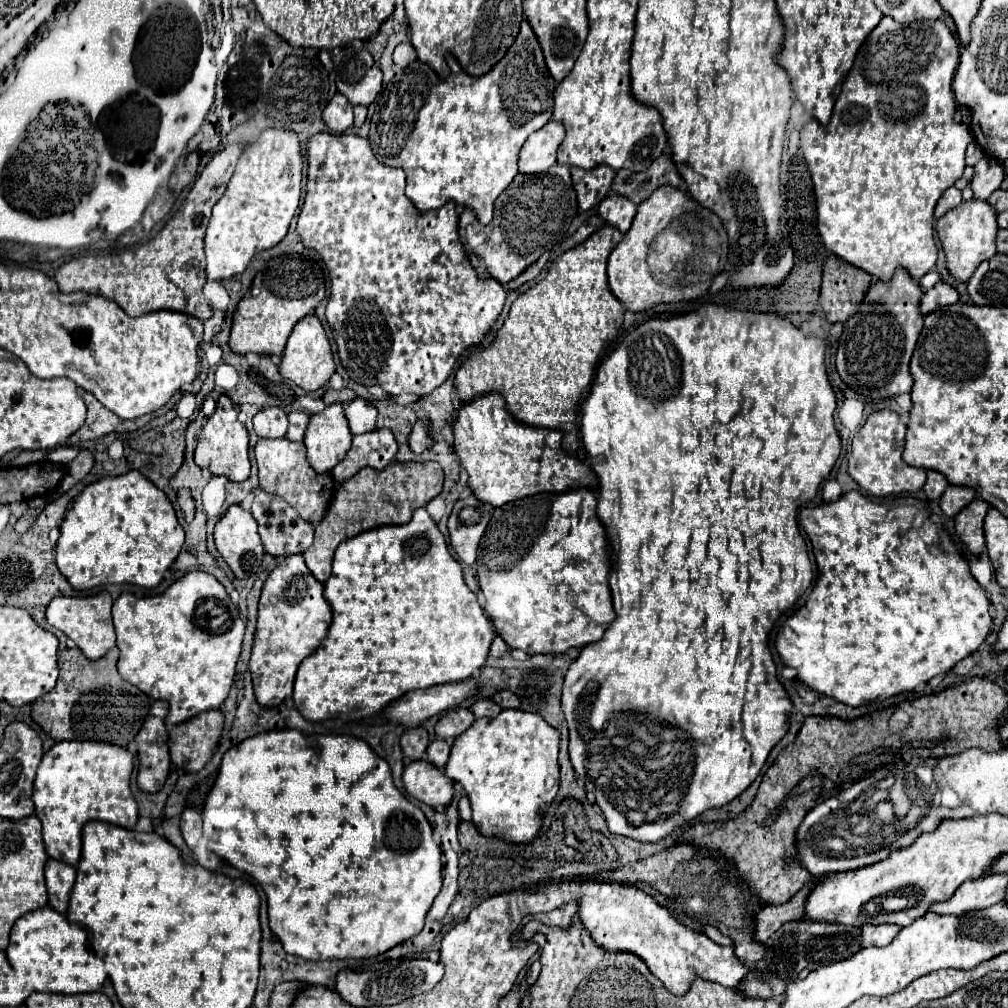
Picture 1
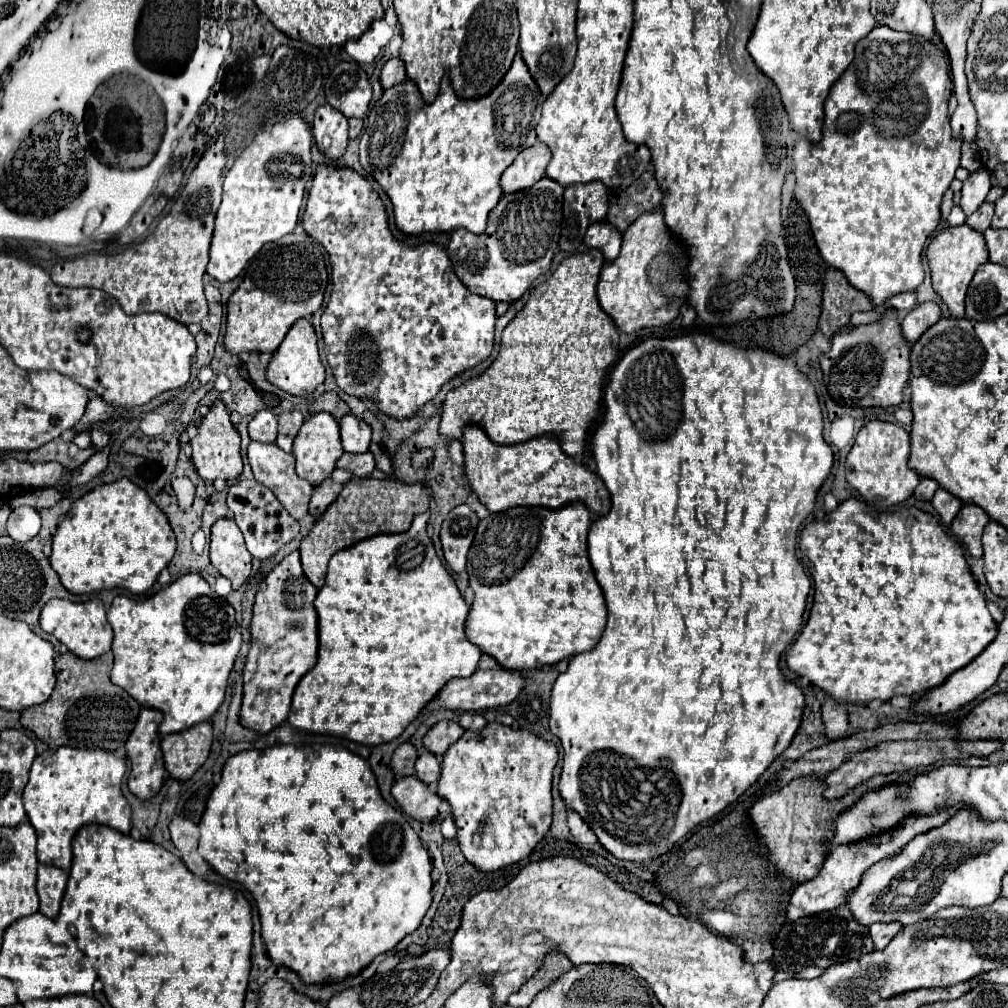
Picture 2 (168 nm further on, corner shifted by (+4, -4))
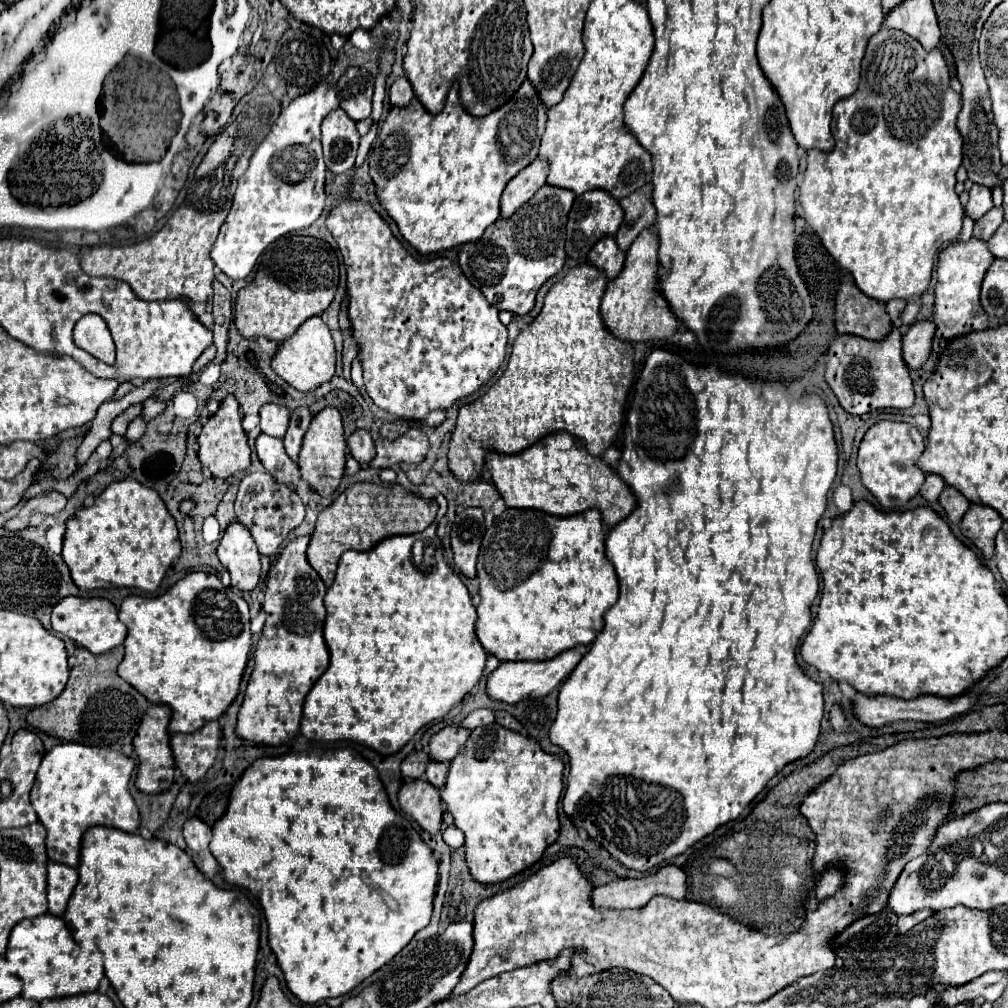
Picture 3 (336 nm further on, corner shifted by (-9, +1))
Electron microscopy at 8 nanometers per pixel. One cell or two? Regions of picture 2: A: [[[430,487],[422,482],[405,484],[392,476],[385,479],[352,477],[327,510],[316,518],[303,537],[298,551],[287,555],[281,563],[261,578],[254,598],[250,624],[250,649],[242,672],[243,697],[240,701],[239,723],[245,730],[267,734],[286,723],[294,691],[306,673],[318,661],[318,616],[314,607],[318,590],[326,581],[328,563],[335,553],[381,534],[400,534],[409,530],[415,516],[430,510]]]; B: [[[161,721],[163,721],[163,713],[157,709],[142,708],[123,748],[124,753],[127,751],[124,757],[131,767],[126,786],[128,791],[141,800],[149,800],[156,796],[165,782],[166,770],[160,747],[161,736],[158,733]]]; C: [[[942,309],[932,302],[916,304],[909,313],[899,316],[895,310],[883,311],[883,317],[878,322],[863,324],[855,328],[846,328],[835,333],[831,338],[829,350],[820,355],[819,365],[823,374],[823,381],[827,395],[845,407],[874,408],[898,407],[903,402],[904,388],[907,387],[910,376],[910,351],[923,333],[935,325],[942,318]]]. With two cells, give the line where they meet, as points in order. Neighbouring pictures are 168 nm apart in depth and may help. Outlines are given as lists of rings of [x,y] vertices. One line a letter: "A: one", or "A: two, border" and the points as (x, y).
A: two, border (298, 550), (301, 568), (306, 578), (317, 590)
B: one
C: two, border (900, 317), (900, 334), (911, 346)

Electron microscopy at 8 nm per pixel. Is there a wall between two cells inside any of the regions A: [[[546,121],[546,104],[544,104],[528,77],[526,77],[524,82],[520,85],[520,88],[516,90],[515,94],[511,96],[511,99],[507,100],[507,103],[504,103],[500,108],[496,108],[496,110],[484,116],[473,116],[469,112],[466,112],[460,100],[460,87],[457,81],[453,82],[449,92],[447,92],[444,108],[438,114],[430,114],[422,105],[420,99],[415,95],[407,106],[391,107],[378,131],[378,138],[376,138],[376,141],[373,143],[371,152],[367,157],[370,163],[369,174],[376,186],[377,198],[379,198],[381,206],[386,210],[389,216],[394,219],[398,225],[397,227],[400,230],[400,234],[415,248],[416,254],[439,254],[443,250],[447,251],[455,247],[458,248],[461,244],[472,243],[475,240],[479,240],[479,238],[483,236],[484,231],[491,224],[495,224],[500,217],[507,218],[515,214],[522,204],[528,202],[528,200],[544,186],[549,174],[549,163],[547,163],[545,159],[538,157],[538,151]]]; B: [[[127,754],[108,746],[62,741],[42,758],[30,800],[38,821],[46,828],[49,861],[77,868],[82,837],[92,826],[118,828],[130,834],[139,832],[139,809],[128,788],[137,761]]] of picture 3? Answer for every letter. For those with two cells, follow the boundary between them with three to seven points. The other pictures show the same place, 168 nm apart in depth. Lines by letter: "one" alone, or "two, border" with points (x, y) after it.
A: two, border (537, 157), (503, 188), (500, 196), (501, 216)
B: one

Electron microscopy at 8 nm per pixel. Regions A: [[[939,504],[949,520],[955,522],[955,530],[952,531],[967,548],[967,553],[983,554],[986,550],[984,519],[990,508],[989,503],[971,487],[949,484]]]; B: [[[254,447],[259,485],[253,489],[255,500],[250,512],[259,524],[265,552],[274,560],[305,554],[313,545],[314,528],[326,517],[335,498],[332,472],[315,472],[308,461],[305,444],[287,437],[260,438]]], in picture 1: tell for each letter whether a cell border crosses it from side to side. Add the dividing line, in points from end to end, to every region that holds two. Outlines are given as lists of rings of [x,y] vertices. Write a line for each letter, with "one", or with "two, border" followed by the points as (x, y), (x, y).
A: two, border (978, 496), (965, 505), (952, 520)
B: two, border (258, 485), (264, 492), (282, 498), (305, 520), (315, 526)

